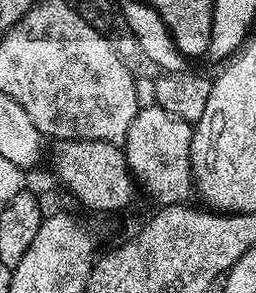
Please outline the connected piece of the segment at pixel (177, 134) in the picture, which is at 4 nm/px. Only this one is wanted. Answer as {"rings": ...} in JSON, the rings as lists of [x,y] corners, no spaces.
{"rings":[[[152,103],[138,108],[135,119],[127,127],[123,142],[125,158],[133,172],[136,184],[141,185],[161,205],[179,205],[188,202],[193,188],[191,171],[191,139],[193,125],[181,118],[167,115],[158,105]]]}

